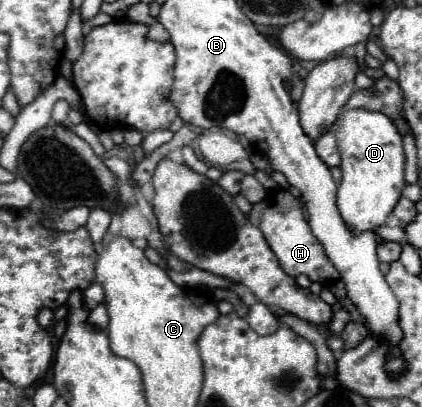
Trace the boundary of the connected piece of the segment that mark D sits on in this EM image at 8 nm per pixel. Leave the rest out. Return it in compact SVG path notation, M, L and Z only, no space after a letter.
M343 106L341 116L339 116L339 130L335 132L337 136L337 146L341 152L341 170L343 170L343 178L339 182L339 190L337 190L337 208L347 224L347 228L353 234L361 234L367 230L375 230L379 226L383 226L387 222L389 212L393 212L395 204L401 198L401 190L405 188L405 178L403 178L403 170L405 170L405 154L403 154L403 142L401 136L393 124L391 118L383 116L381 112L369 112L369 110L347 110Z

